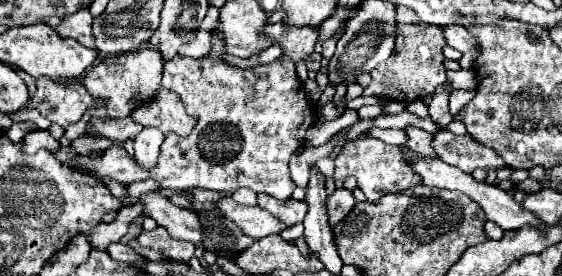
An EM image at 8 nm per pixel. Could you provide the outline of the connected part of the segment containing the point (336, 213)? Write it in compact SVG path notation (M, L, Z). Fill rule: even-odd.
M337 188L329 198L327 198L327 214L329 214L329 222L337 224L339 220L343 220L349 210L355 206L355 198L351 194L351 190L347 188Z

